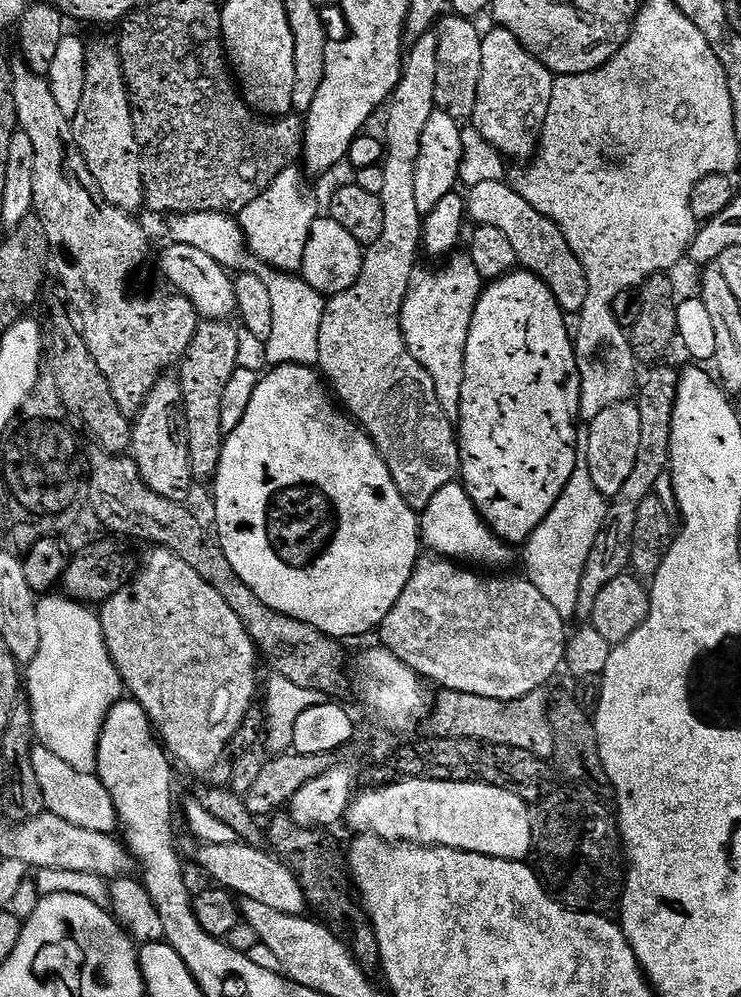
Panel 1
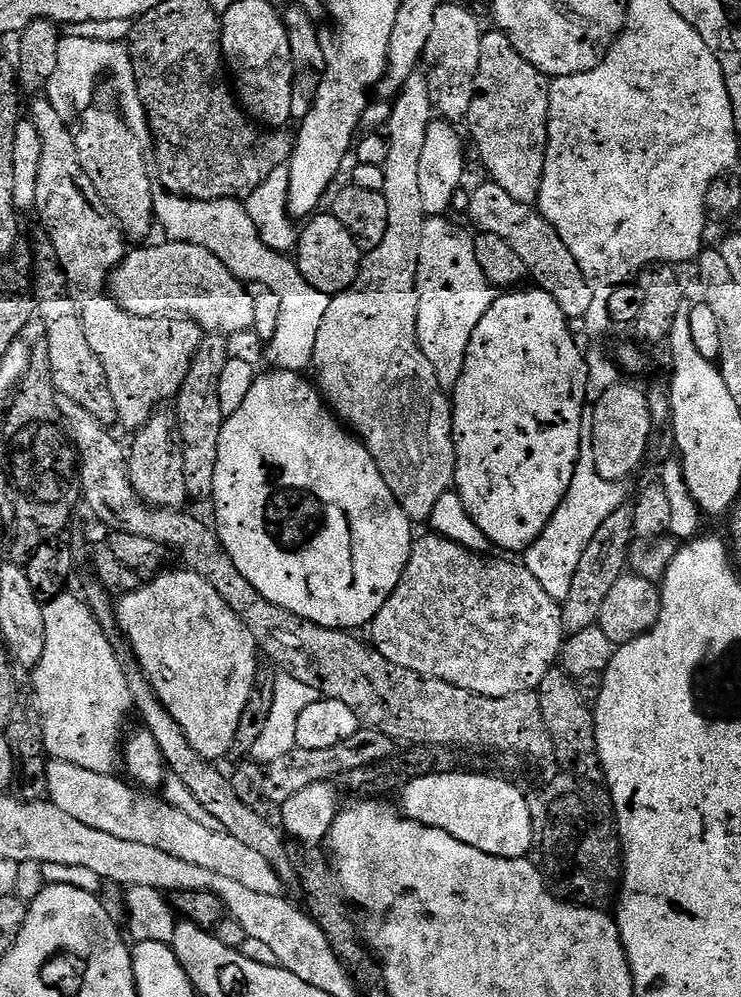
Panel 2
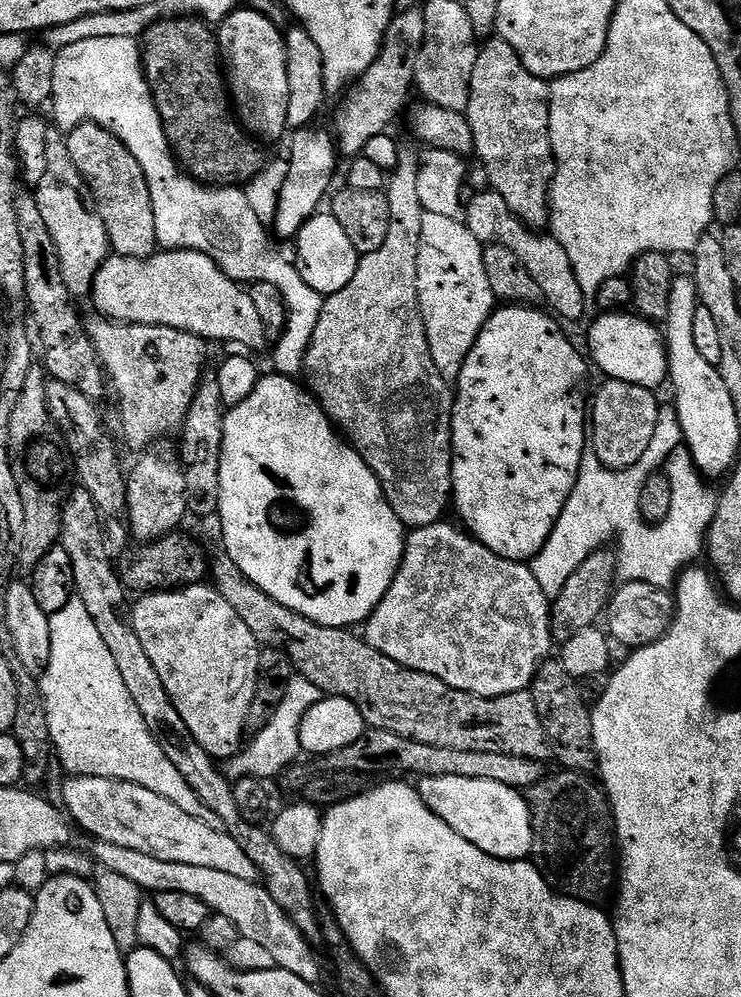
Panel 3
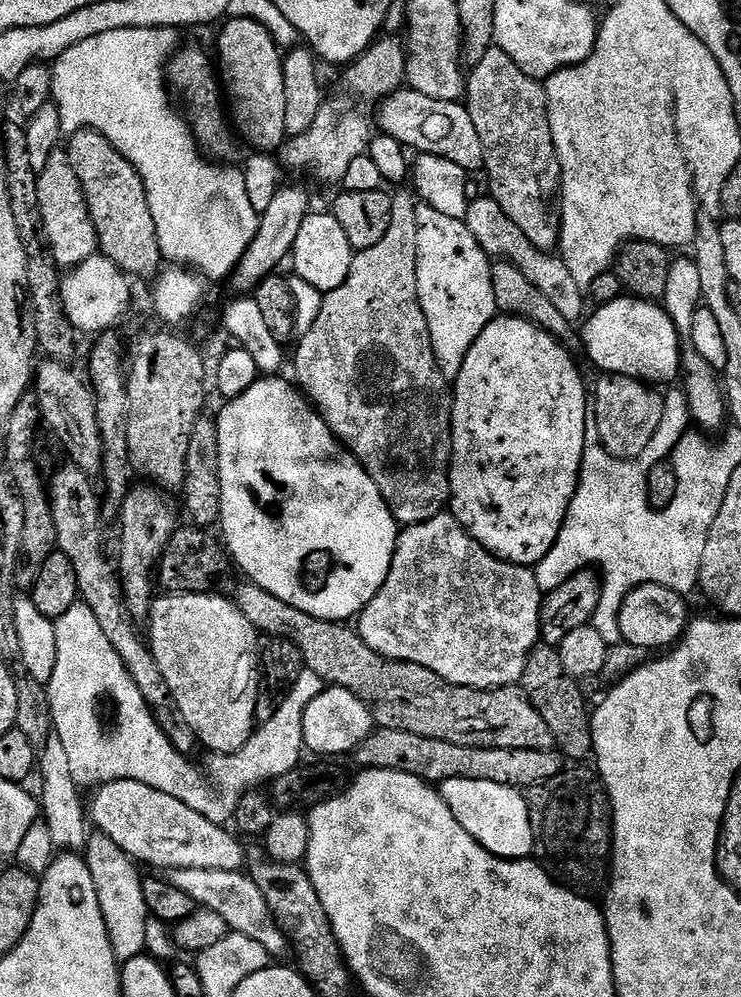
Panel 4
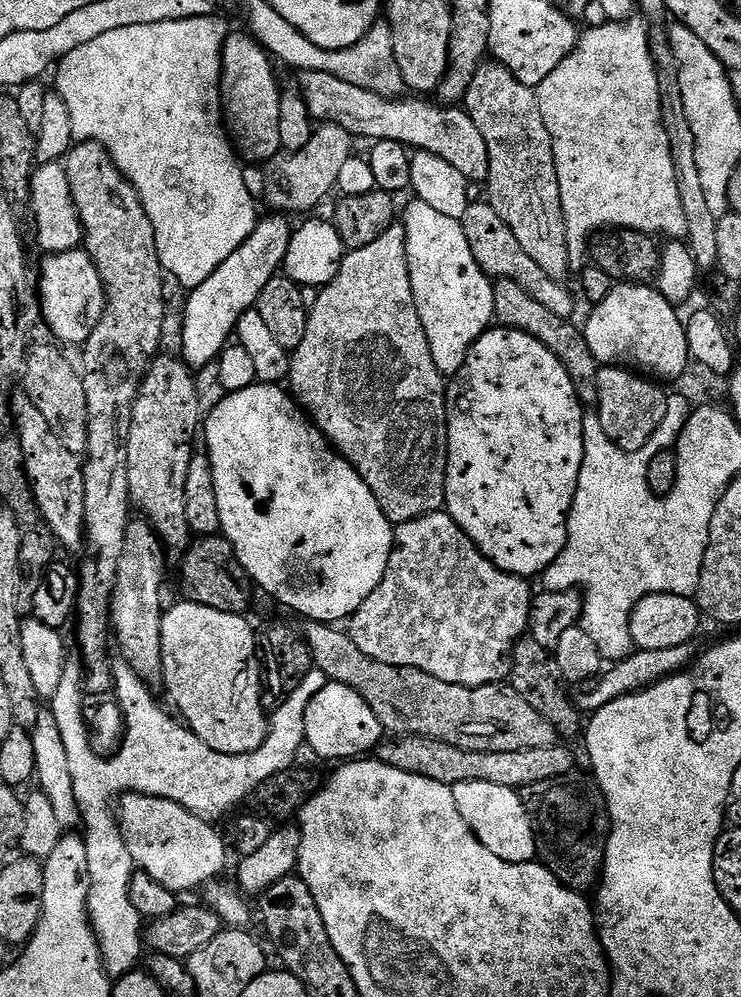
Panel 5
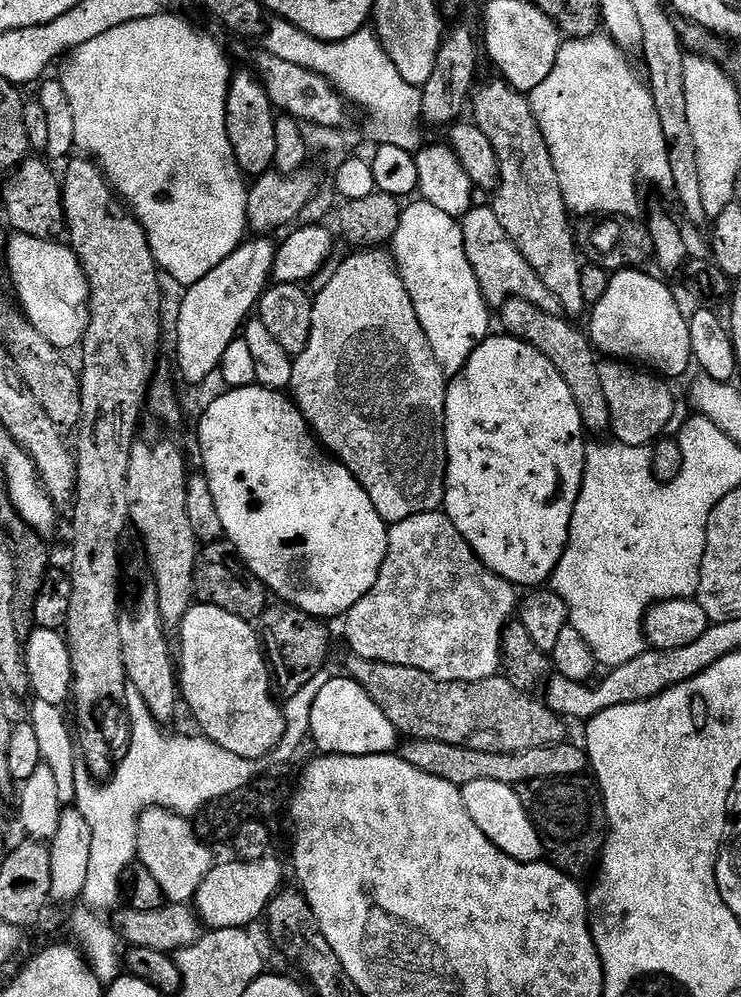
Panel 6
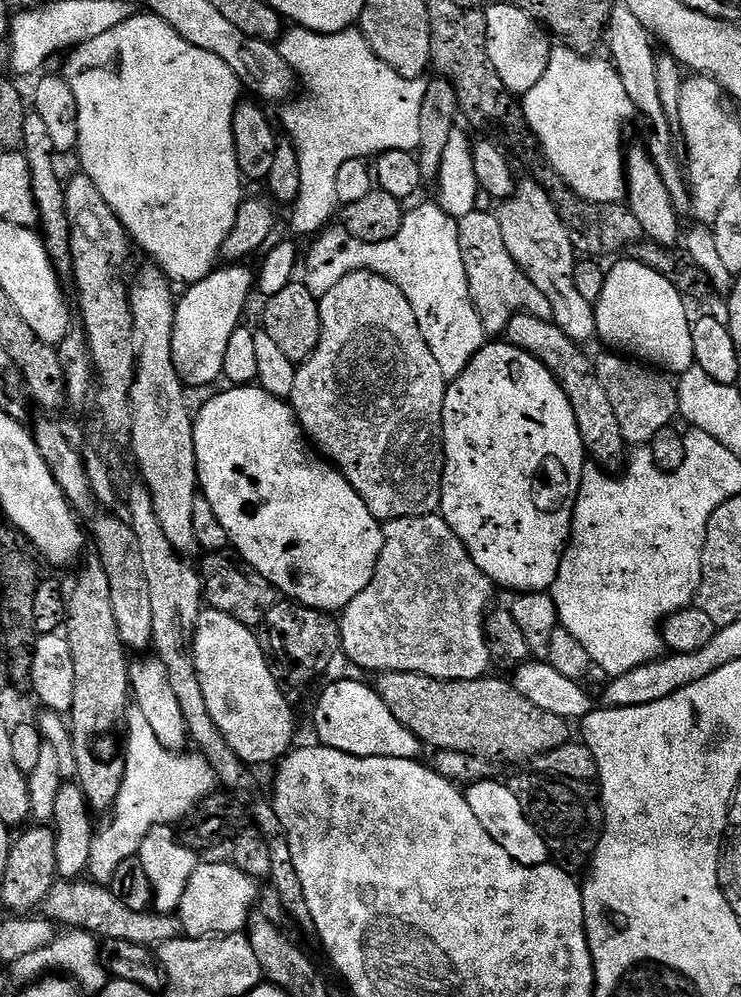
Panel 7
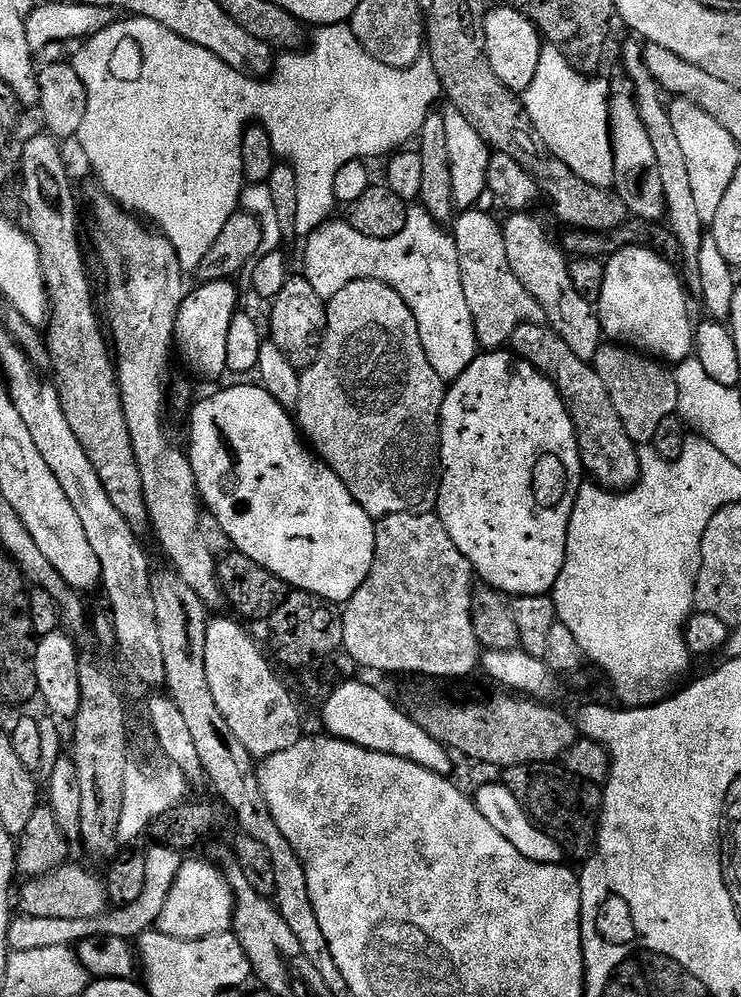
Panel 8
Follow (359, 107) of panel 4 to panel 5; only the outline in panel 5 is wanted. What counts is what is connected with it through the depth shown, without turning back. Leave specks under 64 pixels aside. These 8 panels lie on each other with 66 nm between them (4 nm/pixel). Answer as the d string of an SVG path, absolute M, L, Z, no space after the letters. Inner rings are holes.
M321 123L315 129L310 138L310 142L306 142L306 146L302 146L302 150L291 154L281 154L275 156L273 160L269 160L263 165L264 169L264 196L273 213L276 214L293 214L292 212L308 212L311 208L316 208L328 195L333 195L336 183L338 182L338 173L341 172L343 164L354 154L354 137L342 126L337 124Z

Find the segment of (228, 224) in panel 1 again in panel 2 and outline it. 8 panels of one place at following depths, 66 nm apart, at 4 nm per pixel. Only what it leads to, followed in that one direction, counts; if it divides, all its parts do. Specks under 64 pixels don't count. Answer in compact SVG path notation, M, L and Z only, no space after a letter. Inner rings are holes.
M163 190L154 198L155 223L164 227L169 241L190 242L210 250L245 285L261 284L280 299L278 330L268 343L266 356L273 371L307 371L312 365L314 345L318 342L318 326L326 318L329 297L322 290L314 290L302 278L295 259L285 253L270 250L262 242L247 207L240 200L189 200L186 196L174 196Z

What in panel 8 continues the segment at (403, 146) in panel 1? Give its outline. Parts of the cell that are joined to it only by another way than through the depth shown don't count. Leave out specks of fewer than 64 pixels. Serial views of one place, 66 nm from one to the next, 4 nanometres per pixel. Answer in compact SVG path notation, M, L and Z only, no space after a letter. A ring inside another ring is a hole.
M359 280L350 282L343 290L338 290L332 300L327 301L328 324L324 327L324 339L320 341L320 353L309 368L300 372L298 386L298 402L294 409L294 419L302 433L303 439L310 445L313 453L327 464L328 471L350 490L352 501L362 506L363 512L370 514L379 522L383 516L402 514L403 512L432 512L436 499L440 496L440 415L444 405L446 382L438 378L434 366L430 366L430 358L426 358L426 350L422 346L422 334L418 330L418 322L414 322L414 314L410 314L410 306L402 302L402 294L390 290L382 282Z

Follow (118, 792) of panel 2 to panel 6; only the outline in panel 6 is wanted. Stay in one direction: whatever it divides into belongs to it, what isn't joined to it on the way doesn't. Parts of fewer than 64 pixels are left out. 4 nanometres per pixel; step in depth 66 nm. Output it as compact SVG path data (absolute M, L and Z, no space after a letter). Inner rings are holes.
M148 808L140 815L138 834L136 835L136 855L139 863L144 864L146 870L150 870L150 874L154 874L158 886L162 886L167 903L186 904L195 897L198 886L202 886L206 874L214 866L212 852L207 847L211 848L201 837L196 835L193 821L180 816L177 812L172 812L168 808Z

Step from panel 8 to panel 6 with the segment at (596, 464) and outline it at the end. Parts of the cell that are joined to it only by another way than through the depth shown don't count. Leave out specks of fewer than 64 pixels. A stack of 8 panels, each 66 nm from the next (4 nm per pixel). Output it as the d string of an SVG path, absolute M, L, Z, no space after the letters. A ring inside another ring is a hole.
M522 298L508 300L499 310L500 324L507 335L518 338L530 346L534 346L566 378L566 386L570 386L570 394L578 402L578 414L582 414L582 422L589 433L605 432L611 429L610 408L606 406L606 394L602 394L602 378L598 378L601 361L589 337L575 328L571 319L563 315L546 314L546 310L538 310L534 302L526 302Z

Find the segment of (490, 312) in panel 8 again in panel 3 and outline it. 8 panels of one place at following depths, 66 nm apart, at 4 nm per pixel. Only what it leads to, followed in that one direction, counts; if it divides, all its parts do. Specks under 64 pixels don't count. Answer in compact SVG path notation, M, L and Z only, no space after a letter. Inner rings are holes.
M491 190L477 191L474 200L466 206L466 223L470 234L474 234L474 238L478 238L481 244L506 246L518 254L526 270L534 274L534 282L542 286L547 307L561 321L583 318L586 301L582 286L578 286L578 278L574 278L574 266L570 266L566 250L562 250L562 246L550 234L541 234L525 226L510 210L510 206L506 206L506 198L502 198L502 194Z

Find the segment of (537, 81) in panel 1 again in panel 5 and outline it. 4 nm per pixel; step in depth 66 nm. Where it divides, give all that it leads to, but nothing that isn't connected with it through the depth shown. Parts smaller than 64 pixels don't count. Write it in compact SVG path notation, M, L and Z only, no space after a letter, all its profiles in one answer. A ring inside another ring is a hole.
M485 62L480 65L480 69L474 74L474 82L470 82L470 86L466 90L462 107L474 122L474 126L478 126L478 134L482 134L482 142L486 142L488 147L486 203L496 211L498 218L502 218L502 222L506 222L506 226L510 226L510 230L514 230L514 238L518 238L518 242L522 245L522 250L526 250L526 254L530 254L530 258L534 258L534 262L538 262L538 266L542 266L542 270L546 270L546 274L550 274L550 278L563 281L565 279L564 275L570 272L568 262L568 231L566 230L566 222L562 214L562 198L558 190L558 170L554 162L554 146L550 138L550 130L546 130L546 122L542 122L542 110L538 106L536 89L528 88L522 82L518 82L518 78L514 78L514 74L510 74L510 70L506 70L506 66L495 62Z

